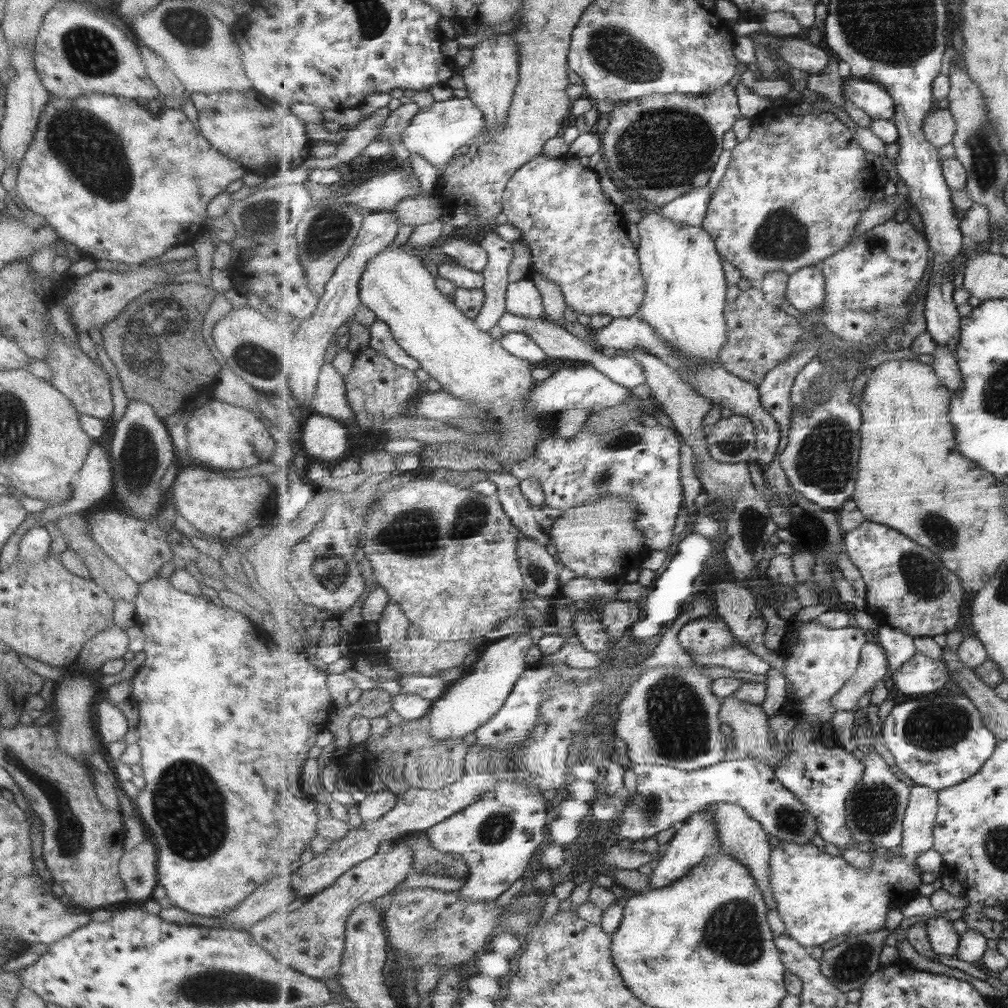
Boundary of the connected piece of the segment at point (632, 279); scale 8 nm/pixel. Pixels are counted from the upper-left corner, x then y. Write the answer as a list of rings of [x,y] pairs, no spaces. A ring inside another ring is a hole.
[[[543,154],[532,158],[526,165],[518,168],[507,183],[503,193],[503,213],[508,217],[507,224],[520,231],[519,240],[522,240],[531,249],[532,272],[542,274],[543,278],[551,279],[562,288],[566,298],[566,303],[579,314],[593,316],[594,314],[609,314],[614,318],[629,318],[638,314],[646,300],[647,283],[642,273],[642,262],[640,261],[639,246],[633,244],[633,240],[627,234],[625,228],[626,221],[622,215],[621,208],[616,208],[615,204],[609,202],[608,196],[603,192],[603,186],[599,182],[599,173],[594,172],[593,168],[585,167],[577,157],[564,154],[562,157],[552,158]]]

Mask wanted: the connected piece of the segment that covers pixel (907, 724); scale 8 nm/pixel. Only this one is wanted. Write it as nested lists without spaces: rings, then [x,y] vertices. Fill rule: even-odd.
[[[964,693],[958,696],[921,696],[917,700],[902,702],[893,709],[884,720],[883,741],[893,753],[896,766],[915,784],[943,790],[961,784],[983,768],[991,758],[1000,740],[991,729],[986,727],[981,711]]]

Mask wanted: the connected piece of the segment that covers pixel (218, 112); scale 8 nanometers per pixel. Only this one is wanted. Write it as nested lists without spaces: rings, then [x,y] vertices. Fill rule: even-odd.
[[[249,89],[247,92],[190,93],[190,99],[198,114],[197,128],[200,135],[208,140],[215,150],[227,155],[232,161],[241,163],[253,180],[268,177],[281,170],[289,172],[301,166],[312,155],[315,142],[309,139],[307,124],[293,112],[290,103],[276,103],[255,89]]]

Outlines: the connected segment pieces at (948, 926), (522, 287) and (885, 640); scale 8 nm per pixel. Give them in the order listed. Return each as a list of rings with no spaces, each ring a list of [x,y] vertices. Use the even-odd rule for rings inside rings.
[[[943,916],[927,918],[926,920],[929,941],[931,941],[936,954],[958,958],[961,935],[953,930],[953,922],[950,922],[947,917],[943,918]]]
[[[532,278],[510,283],[506,296],[506,310],[535,320],[544,318],[545,305],[542,294]]]
[[[879,625],[877,632],[880,644],[886,650],[892,672],[918,653],[915,638],[905,634],[901,629]]]

